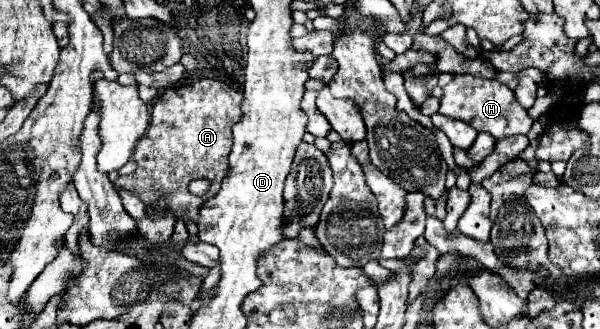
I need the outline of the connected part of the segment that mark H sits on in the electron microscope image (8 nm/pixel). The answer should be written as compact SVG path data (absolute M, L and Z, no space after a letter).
M457 74L445 88L443 88L443 98L441 98L441 114L463 120L471 124L477 132L487 132L495 140L501 136L513 136L513 134L527 134L535 122L527 114L527 110L515 100L515 94L499 80L481 80L475 76L465 76Z

